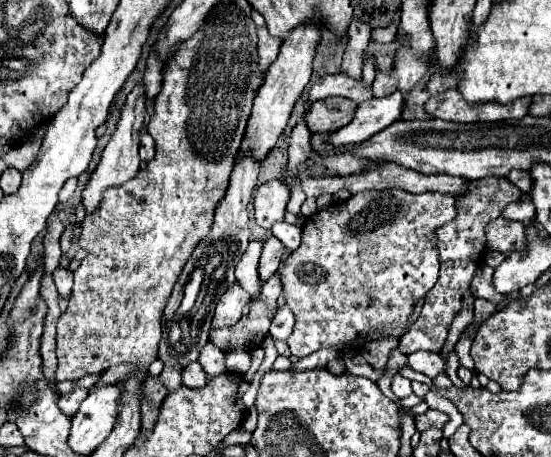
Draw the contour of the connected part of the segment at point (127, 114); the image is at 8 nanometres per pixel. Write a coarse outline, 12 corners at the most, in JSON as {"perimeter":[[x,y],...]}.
{"perimeter":[[145,85],[127,95],[111,141],[83,191],[87,213],[105,187],[137,175]]}

